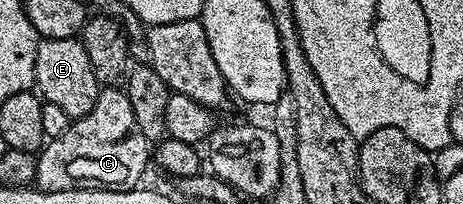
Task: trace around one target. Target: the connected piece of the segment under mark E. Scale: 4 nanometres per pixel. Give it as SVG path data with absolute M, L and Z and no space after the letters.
M78 38L39 39L34 83L37 95L45 102L60 106L71 120L79 120L84 114L88 114L88 110L96 106L100 91L96 74L92 74L92 62L88 62L88 50L84 50L82 41Z

